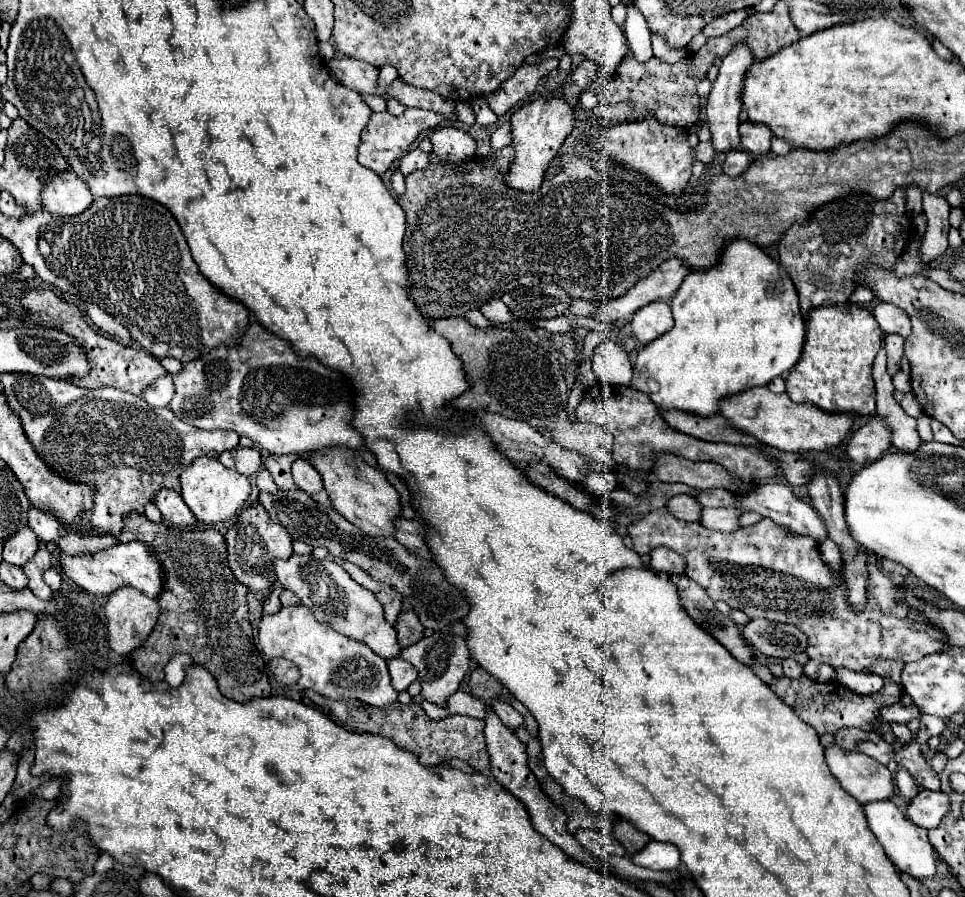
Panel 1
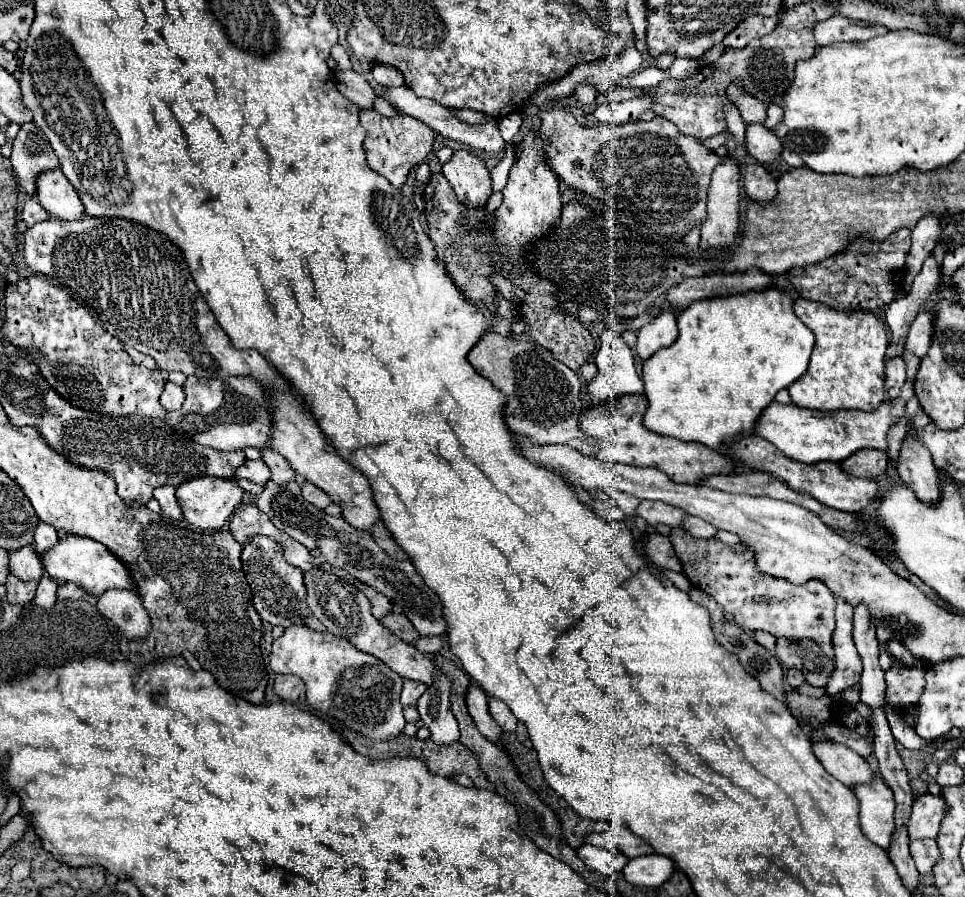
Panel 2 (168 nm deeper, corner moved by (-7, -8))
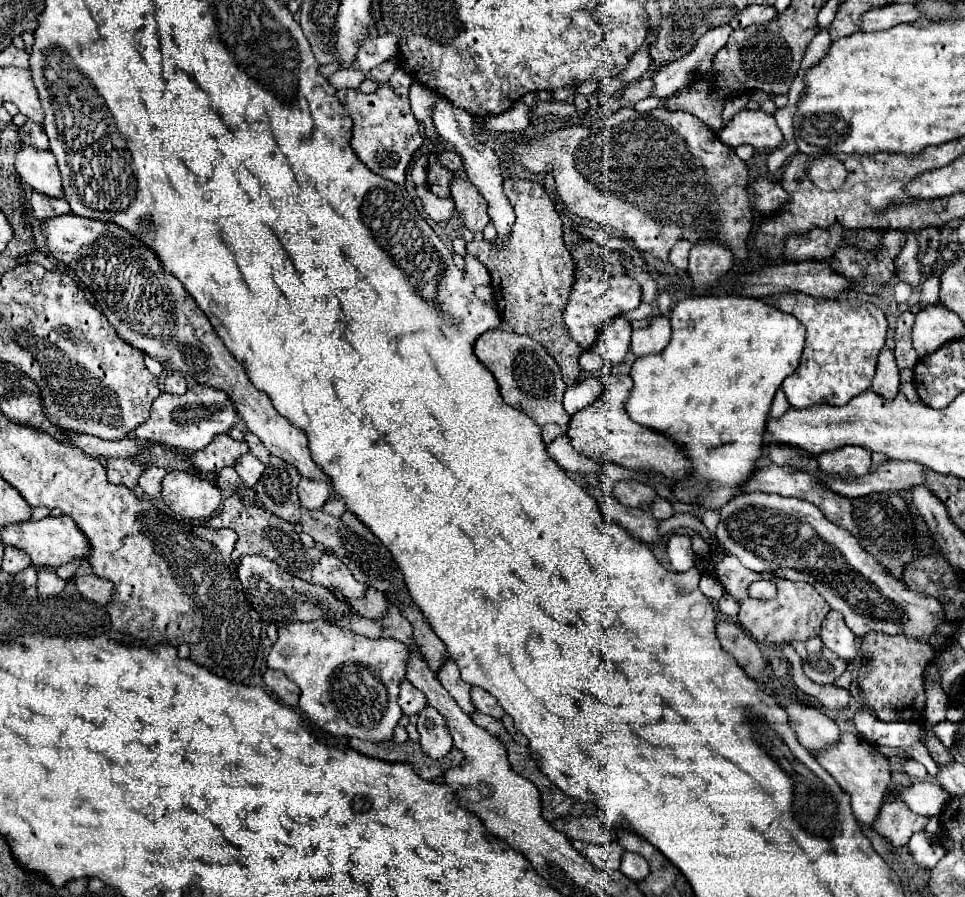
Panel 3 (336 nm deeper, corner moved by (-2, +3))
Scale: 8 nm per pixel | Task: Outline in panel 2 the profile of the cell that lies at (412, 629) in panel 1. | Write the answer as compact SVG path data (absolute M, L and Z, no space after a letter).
M387 615L387 617L381 619L381 623L383 623L385 627L389 627L395 635L399 635L403 641L407 641L409 645L415 645L417 639L421 637L421 635L415 631L413 623L411 623L405 615Z

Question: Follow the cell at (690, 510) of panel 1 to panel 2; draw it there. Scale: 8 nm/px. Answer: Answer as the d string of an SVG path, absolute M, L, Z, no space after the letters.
M641 501L637 507L637 515L643 517L649 525L665 523L669 527L681 527L683 519L687 517L687 513L683 509L663 505L661 501Z

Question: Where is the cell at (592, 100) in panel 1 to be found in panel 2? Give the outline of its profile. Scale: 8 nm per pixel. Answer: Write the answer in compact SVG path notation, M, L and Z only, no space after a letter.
M651 95L621 103L599 103L593 115L601 123L627 123L627 121L637 121L639 115L649 107L651 107Z

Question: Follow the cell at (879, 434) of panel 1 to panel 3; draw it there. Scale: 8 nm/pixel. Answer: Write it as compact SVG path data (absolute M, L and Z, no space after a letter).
M846 446L840 450L832 450L832 452L824 452L818 456L818 468L824 474L834 474L834 476L864 476L870 472L872 468L872 460L870 460L872 452L866 452L864 448L858 446Z

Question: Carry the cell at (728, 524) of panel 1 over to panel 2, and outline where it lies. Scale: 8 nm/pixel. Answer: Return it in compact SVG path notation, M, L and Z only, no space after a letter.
M691 515L685 517L685 521L683 521L683 529L689 531L693 537L701 537L701 539L713 537L713 535L717 535L717 531L719 531L715 525L707 523L707 521L699 519L699 517L691 517Z

